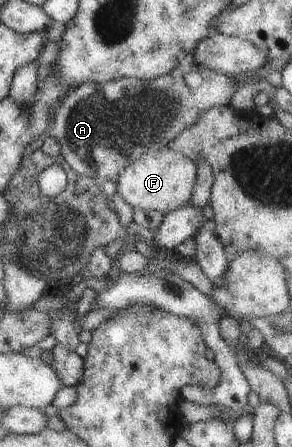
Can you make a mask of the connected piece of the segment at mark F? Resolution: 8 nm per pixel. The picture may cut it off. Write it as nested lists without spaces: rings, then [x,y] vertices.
[[[163,146],[161,149],[141,154],[137,160],[123,168],[117,178],[116,193],[131,209],[140,208],[150,213],[157,211],[165,215],[188,205],[196,178],[197,168],[193,160],[189,160],[181,152]]]

